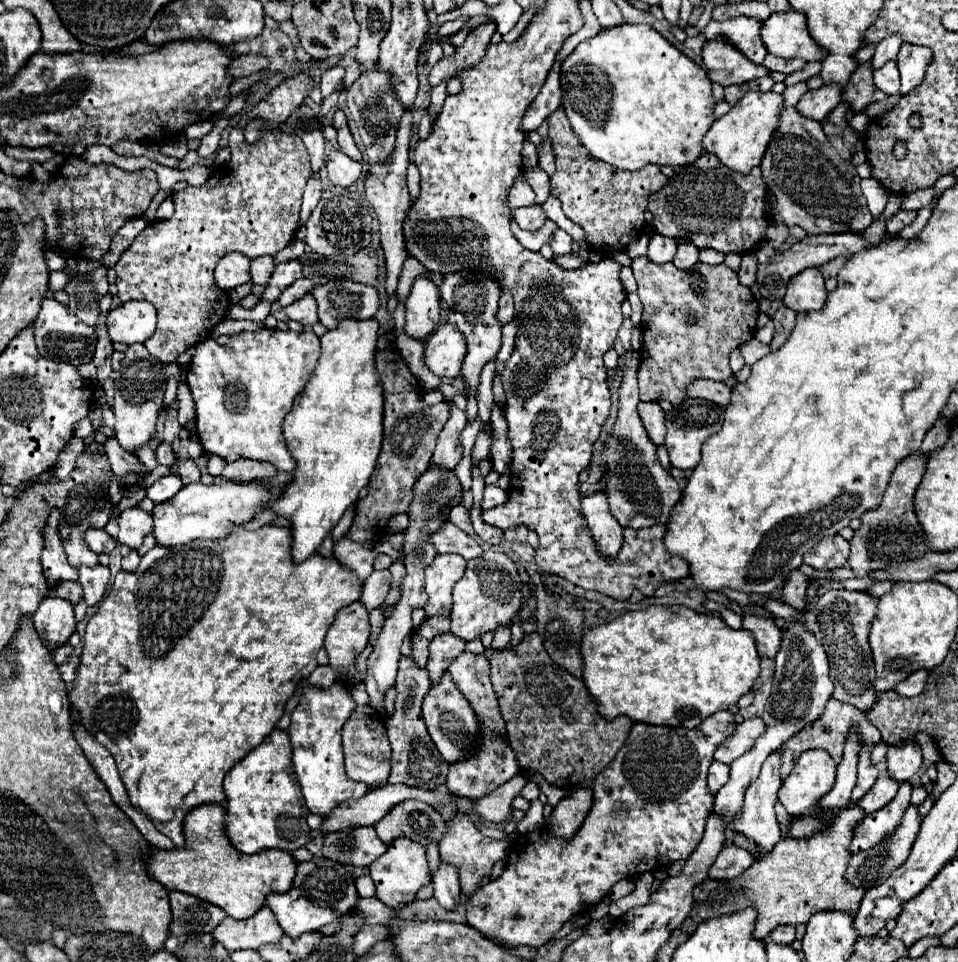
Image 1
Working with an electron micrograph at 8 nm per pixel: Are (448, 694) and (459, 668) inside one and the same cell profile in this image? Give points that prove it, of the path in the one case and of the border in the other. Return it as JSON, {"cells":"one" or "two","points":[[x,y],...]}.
{"cells":"two","points":[[448,670],[457,688],[470,701],[470,705],[475,711],[477,718]]}

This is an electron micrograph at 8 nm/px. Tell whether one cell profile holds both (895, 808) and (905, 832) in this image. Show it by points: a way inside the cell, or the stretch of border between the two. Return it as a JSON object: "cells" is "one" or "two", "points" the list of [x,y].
{"cells":"two","points":[[853,853],[876,846],[881,841],[881,838],[885,837],[885,834],[892,833],[900,824],[904,811],[911,804]]}

